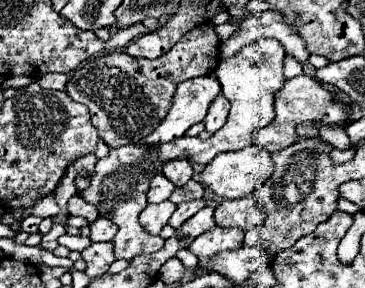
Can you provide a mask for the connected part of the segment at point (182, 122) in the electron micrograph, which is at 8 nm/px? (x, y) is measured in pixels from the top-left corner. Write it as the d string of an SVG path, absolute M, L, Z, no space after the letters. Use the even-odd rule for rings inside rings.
M214 73L182 81L176 87L172 107L164 121L144 139L144 145L160 145L182 137L194 123L202 121L208 105L220 95L220 83Z

